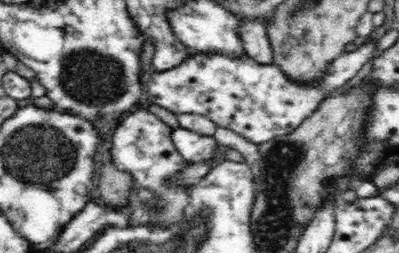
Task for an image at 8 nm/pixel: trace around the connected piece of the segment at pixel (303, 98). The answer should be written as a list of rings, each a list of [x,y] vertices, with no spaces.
[[[366,39],[359,41],[358,48],[350,53],[339,55],[335,61],[331,61],[327,75],[319,80],[319,85],[293,84],[284,76],[283,71],[277,64],[263,65],[255,62],[249,56],[233,58],[227,54],[215,54],[202,52],[190,52],[185,61],[181,62],[174,69],[163,72],[151,71],[144,79],[146,104],[154,104],[175,113],[199,115],[211,119],[216,127],[227,128],[243,136],[245,139],[257,145],[273,140],[275,136],[286,135],[297,129],[305,119],[308,119],[322,104],[323,99],[331,93],[336,94],[337,89],[346,86],[348,81],[376,55],[379,41]]]

